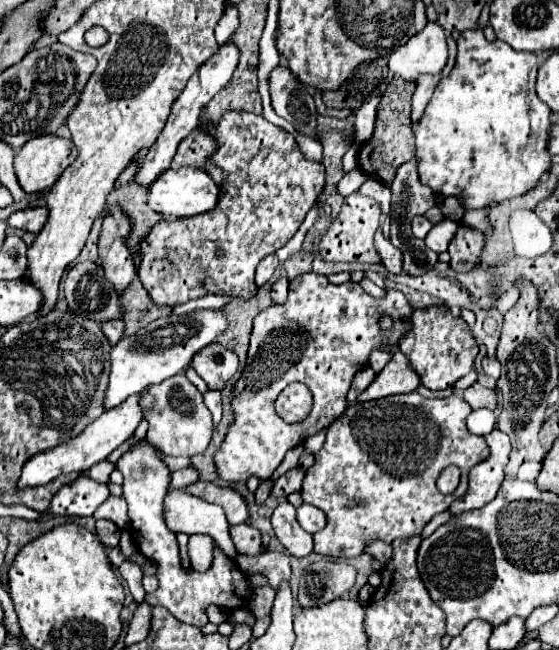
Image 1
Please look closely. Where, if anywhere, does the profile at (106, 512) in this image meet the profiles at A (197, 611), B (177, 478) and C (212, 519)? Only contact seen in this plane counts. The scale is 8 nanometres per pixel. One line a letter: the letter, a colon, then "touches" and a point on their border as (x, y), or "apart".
A: touches (127, 511)
B: apart
C: apart

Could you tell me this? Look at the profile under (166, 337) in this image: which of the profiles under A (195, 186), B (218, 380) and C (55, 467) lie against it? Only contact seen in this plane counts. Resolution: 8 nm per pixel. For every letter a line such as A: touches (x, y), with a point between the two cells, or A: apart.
A: apart
B: touches (199, 350)
C: touches (121, 402)

